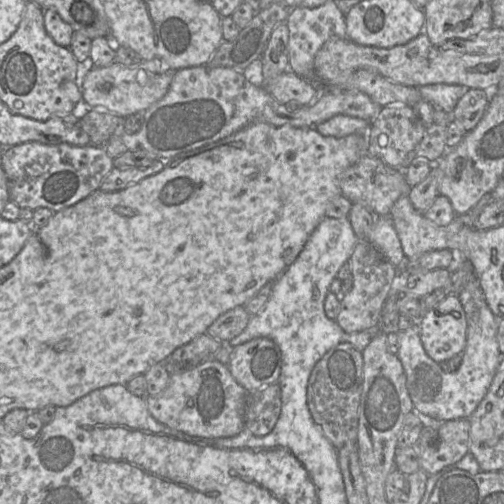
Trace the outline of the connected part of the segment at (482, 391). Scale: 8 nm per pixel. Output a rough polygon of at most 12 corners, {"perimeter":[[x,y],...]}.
{"perimeter":[[476,276],[459,298],[467,341],[456,371],[425,352],[419,323],[398,333],[414,410],[468,419],[503,357],[499,318]]}

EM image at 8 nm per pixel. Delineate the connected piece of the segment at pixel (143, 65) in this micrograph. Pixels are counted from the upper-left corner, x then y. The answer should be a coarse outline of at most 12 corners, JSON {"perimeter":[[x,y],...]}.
{"perimeter":[[160,59],[94,66],[91,109],[125,118],[167,93],[177,70]]}

